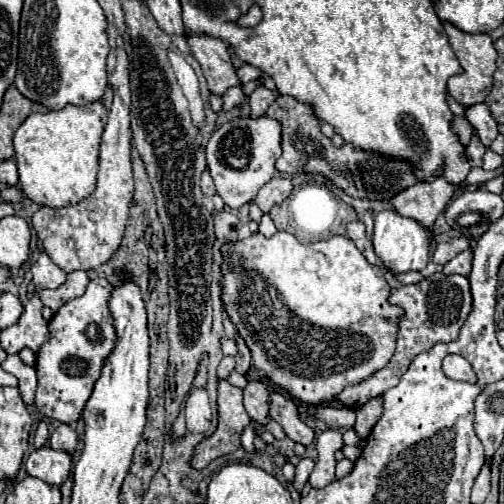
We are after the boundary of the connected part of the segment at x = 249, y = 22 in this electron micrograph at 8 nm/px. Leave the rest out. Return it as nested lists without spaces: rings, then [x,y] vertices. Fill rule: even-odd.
[[[253,5],[247,13],[243,13],[239,19],[237,19],[237,25],[239,27],[255,27],[261,23],[261,7],[259,5]]]

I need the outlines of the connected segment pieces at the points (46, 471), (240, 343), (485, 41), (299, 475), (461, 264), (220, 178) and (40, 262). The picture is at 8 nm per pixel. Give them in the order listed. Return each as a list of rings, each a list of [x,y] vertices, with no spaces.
[[[51,447],[35,449],[25,461],[27,473],[49,485],[61,485],[71,471],[71,455],[67,451],[55,451]]]
[[[237,335],[237,347],[239,347],[239,353],[237,353],[237,365],[235,365],[235,371],[237,373],[241,373],[241,375],[245,375],[247,371],[249,371],[249,367],[251,367],[251,351],[249,351],[249,347],[245,345],[245,341],[243,341],[243,337],[241,335]]]
[[[443,23],[445,27],[445,33],[449,37],[449,43],[457,55],[457,61],[463,69],[463,73],[457,73],[453,75],[449,81],[447,81],[447,91],[453,95],[453,99],[457,103],[461,103],[463,107],[469,107],[469,105],[475,105],[479,101],[485,101],[485,97],[489,95],[491,87],[493,87],[493,73],[497,69],[495,65],[495,59],[497,59],[497,51],[493,47],[493,41],[489,35],[481,33],[481,35],[471,35],[471,33],[465,33],[461,29],[457,29],[455,25],[451,23]]]
[[[305,457],[305,459],[299,461],[299,465],[297,465],[297,473],[295,473],[295,481],[293,481],[295,489],[299,489],[299,491],[303,489],[303,485],[307,483],[307,479],[309,479],[313,467],[315,467],[315,461],[309,459],[309,457]]]
[[[467,249],[467,251],[459,253],[457,257],[453,257],[449,263],[445,263],[443,273],[445,275],[455,275],[457,273],[457,275],[467,277],[469,271],[471,271],[471,261],[473,261],[473,253]]]
[[[251,115],[235,117],[215,129],[205,147],[205,155],[219,197],[231,209],[239,209],[241,205],[251,203],[259,189],[277,173],[275,161],[281,157],[281,123],[269,115],[255,119]]]
[[[41,253],[39,259],[31,265],[31,275],[33,275],[35,287],[39,289],[45,289],[45,287],[55,289],[63,285],[67,277],[67,273],[59,265],[55,265],[47,253]]]

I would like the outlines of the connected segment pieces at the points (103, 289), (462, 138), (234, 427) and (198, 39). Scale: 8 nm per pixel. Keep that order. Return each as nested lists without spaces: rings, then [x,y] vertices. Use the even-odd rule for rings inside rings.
[[[93,279],[81,297],[67,301],[49,321],[49,341],[37,351],[37,395],[35,407],[41,415],[61,423],[73,423],[81,417],[107,357],[117,345],[117,333],[109,311],[113,285],[107,279]]]
[[[453,115],[453,121],[451,121],[451,129],[453,129],[453,133],[457,135],[459,143],[461,143],[463,147],[467,147],[467,145],[469,145],[469,141],[471,141],[471,137],[473,137],[473,127],[469,125],[469,121],[467,121],[465,117]]]
[[[222,380],[218,383],[217,391],[217,431],[209,439],[203,439],[199,443],[197,455],[193,459],[195,469],[203,469],[213,459],[241,447],[241,431],[251,421],[243,407],[243,389],[233,387],[227,380]]]
[[[189,35],[187,45],[191,47],[193,57],[199,61],[211,93],[223,95],[229,87],[241,85],[225,41],[205,35]]]

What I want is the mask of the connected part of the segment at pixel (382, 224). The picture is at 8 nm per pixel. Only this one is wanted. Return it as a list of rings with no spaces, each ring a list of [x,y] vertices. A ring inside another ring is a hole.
[[[381,211],[375,217],[375,233],[373,233],[373,245],[375,253],[381,259],[383,267],[393,273],[405,273],[405,271],[421,271],[429,261],[429,235],[423,225],[419,225],[415,219],[403,217],[397,211]]]

